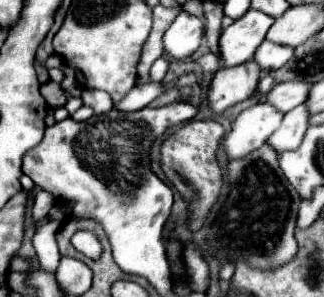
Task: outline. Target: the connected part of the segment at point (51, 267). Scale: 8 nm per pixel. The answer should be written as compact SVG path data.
M49 220L45 226L41 226L33 238L33 246L37 250L37 258L39 258L39 264L45 272L49 274L55 274L57 270L57 264L61 260L59 256L59 248L57 248L57 242L55 242L55 230L57 226L61 226L61 222L55 222L55 220Z

